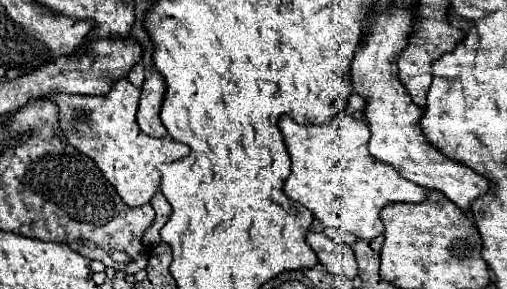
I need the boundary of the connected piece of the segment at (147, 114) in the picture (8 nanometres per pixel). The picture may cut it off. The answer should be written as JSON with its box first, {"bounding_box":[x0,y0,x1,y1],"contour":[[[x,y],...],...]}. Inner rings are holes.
{"bounding_box":[138,71,168,137],"contour":[[[152,71],[142,85],[140,107],[138,107],[138,125],[150,137],[164,137],[168,133],[160,121],[164,91],[166,91],[164,77],[158,71]]]}

